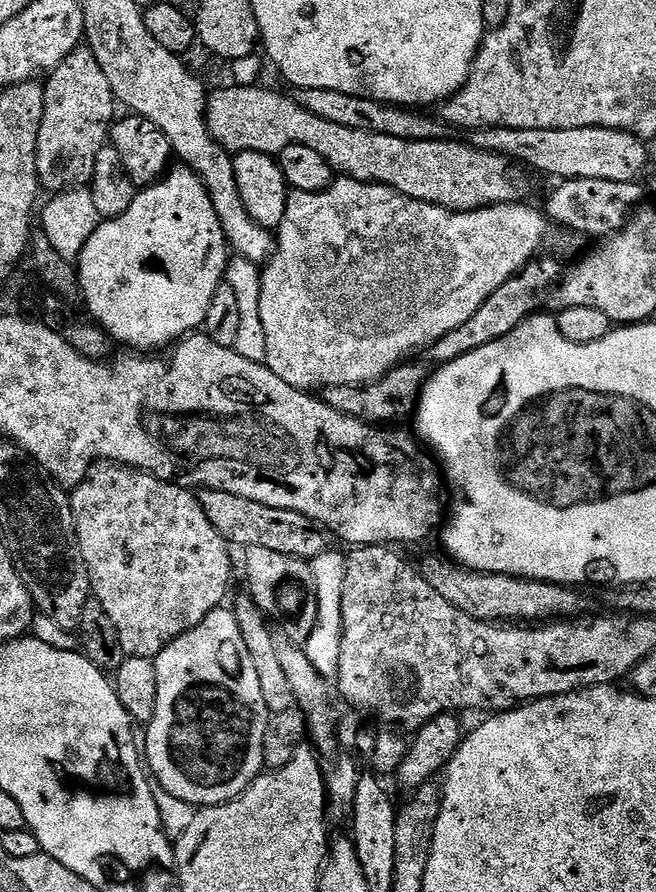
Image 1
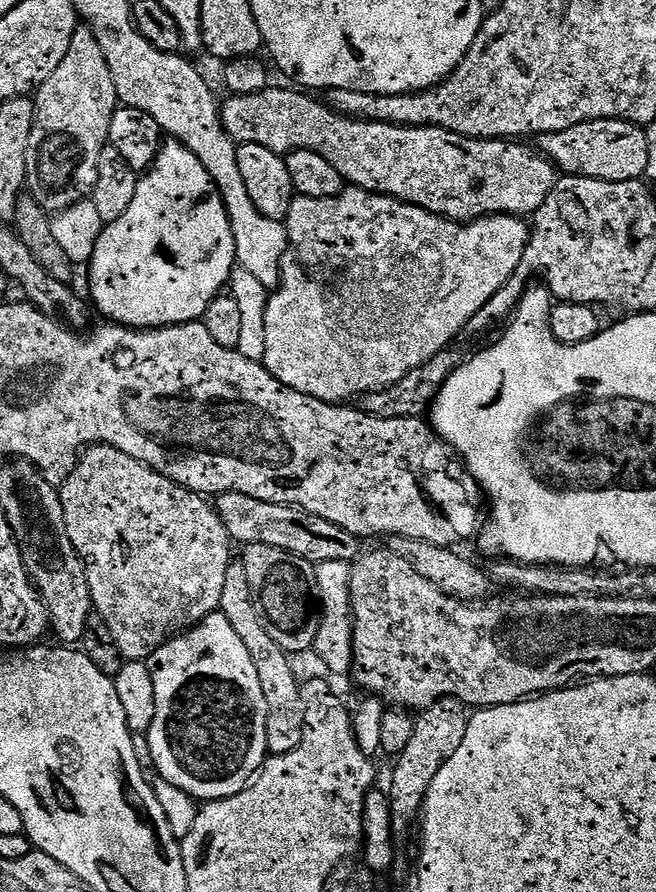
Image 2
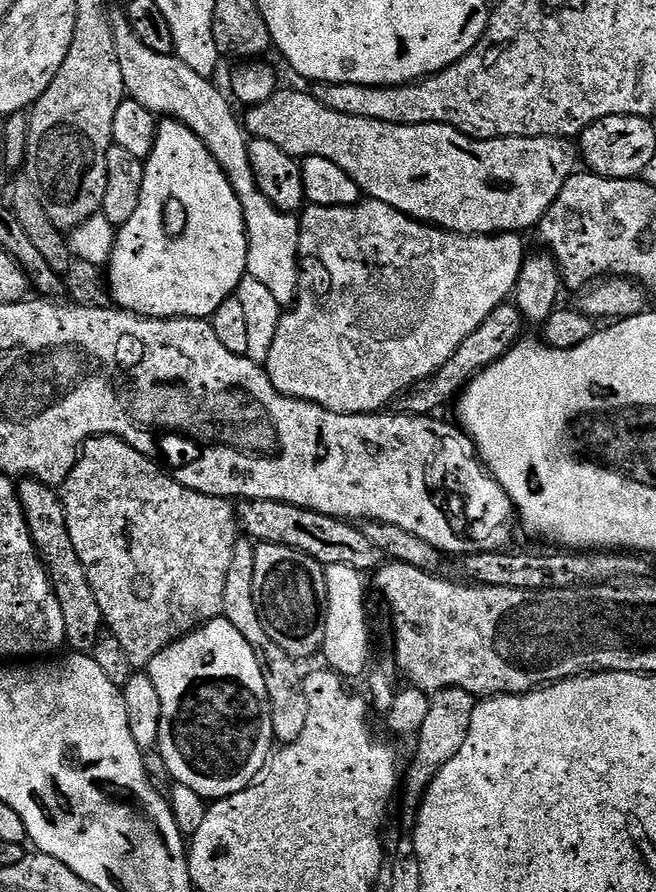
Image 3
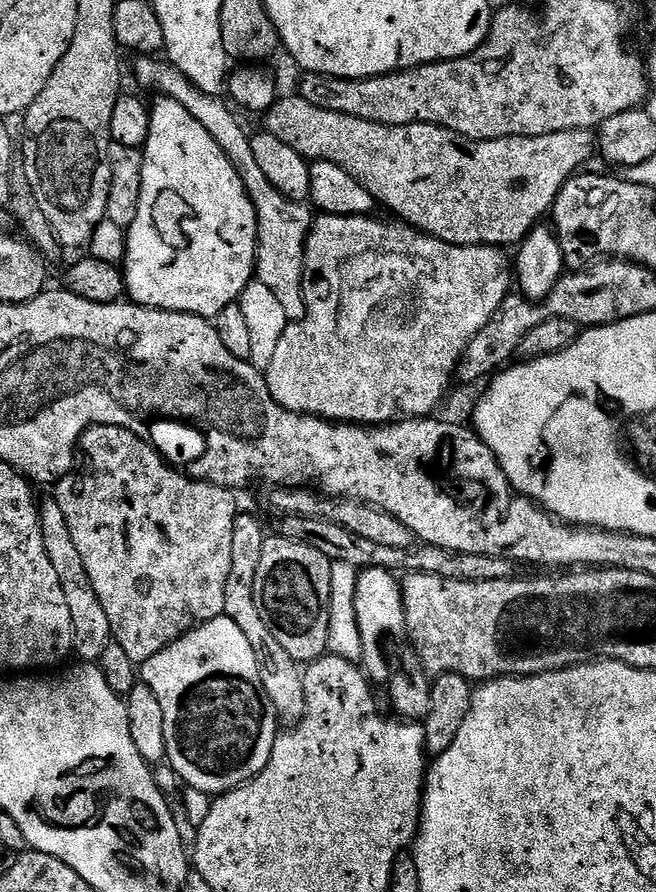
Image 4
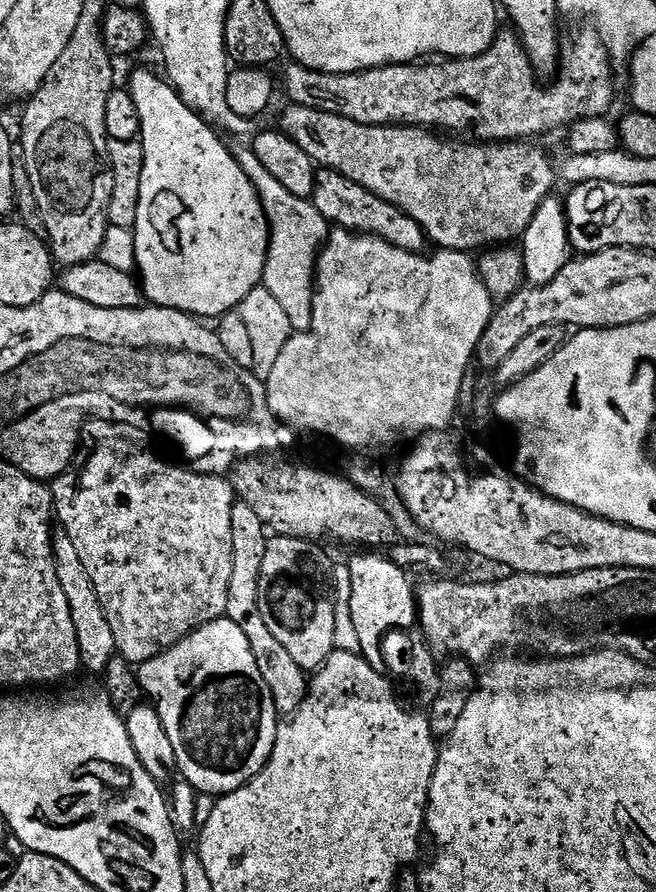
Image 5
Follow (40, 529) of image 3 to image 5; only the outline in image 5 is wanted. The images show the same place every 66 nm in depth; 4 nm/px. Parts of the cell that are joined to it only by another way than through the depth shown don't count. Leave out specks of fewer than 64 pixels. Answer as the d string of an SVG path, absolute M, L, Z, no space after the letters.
M63 530L53 535L52 553L56 558L58 582L62 582L62 594L66 594L66 602L70 602L70 614L74 618L74 630L78 634L78 650L83 671L103 674L108 669L112 657L117 655L117 651L114 630L110 630L110 622L106 622L106 614L94 590L94 582L90 582L90 574L86 574L86 566L82 566L82 558L78 558L74 542L70 542Z

